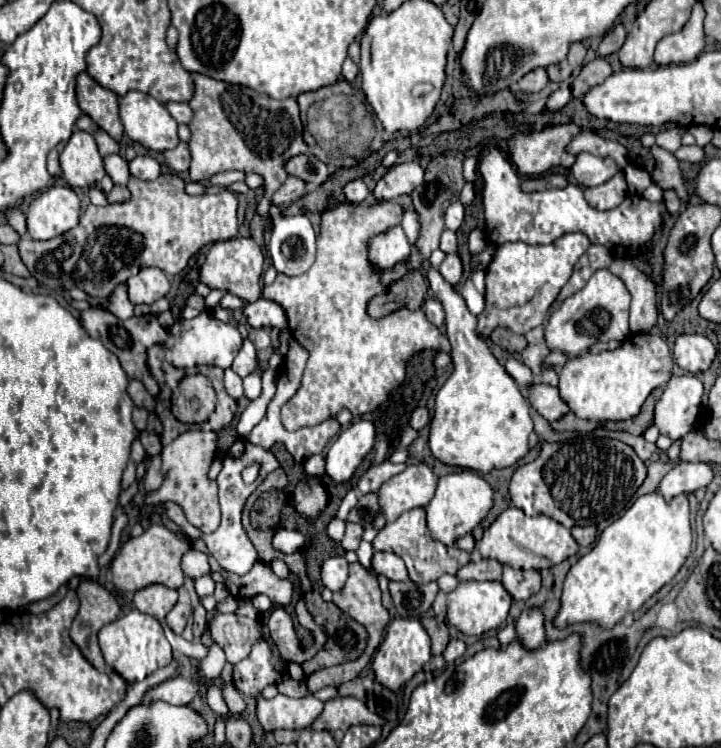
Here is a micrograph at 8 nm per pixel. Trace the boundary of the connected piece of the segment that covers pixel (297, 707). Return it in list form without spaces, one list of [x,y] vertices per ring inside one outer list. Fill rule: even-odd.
[[[277,694],[271,700],[257,698],[257,718],[263,730],[273,732],[277,728],[287,730],[303,730],[311,728],[311,724],[323,712],[323,702],[315,696],[305,698],[289,698]]]

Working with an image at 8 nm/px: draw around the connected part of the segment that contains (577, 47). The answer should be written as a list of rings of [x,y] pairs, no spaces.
[[[575,42],[567,54],[567,60],[571,66],[581,66],[583,64],[583,58],[587,54],[587,48],[581,44],[581,42]]]

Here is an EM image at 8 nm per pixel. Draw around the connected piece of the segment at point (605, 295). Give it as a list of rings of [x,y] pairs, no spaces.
[[[597,270],[583,290],[569,296],[557,306],[545,324],[545,342],[549,350],[559,350],[569,358],[587,352],[595,342],[625,340],[629,336],[629,302],[631,294],[609,270]]]

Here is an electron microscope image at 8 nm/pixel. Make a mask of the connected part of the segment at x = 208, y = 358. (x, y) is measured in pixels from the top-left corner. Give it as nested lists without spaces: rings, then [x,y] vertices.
[[[203,310],[191,320],[179,320],[169,328],[169,338],[165,342],[165,358],[177,368],[189,368],[197,364],[209,364],[219,368],[229,368],[241,350],[241,334],[237,326],[225,324],[211,316],[209,310]]]

